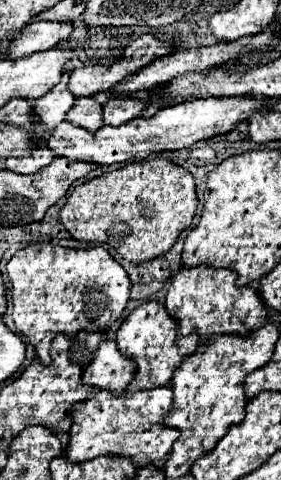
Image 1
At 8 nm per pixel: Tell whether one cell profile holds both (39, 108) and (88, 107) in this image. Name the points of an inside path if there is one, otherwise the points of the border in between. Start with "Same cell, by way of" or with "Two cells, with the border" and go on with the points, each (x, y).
Two cells, with the border (64, 121), (65, 115), (72, 109), (72, 106), (74, 105), (75, 97)

